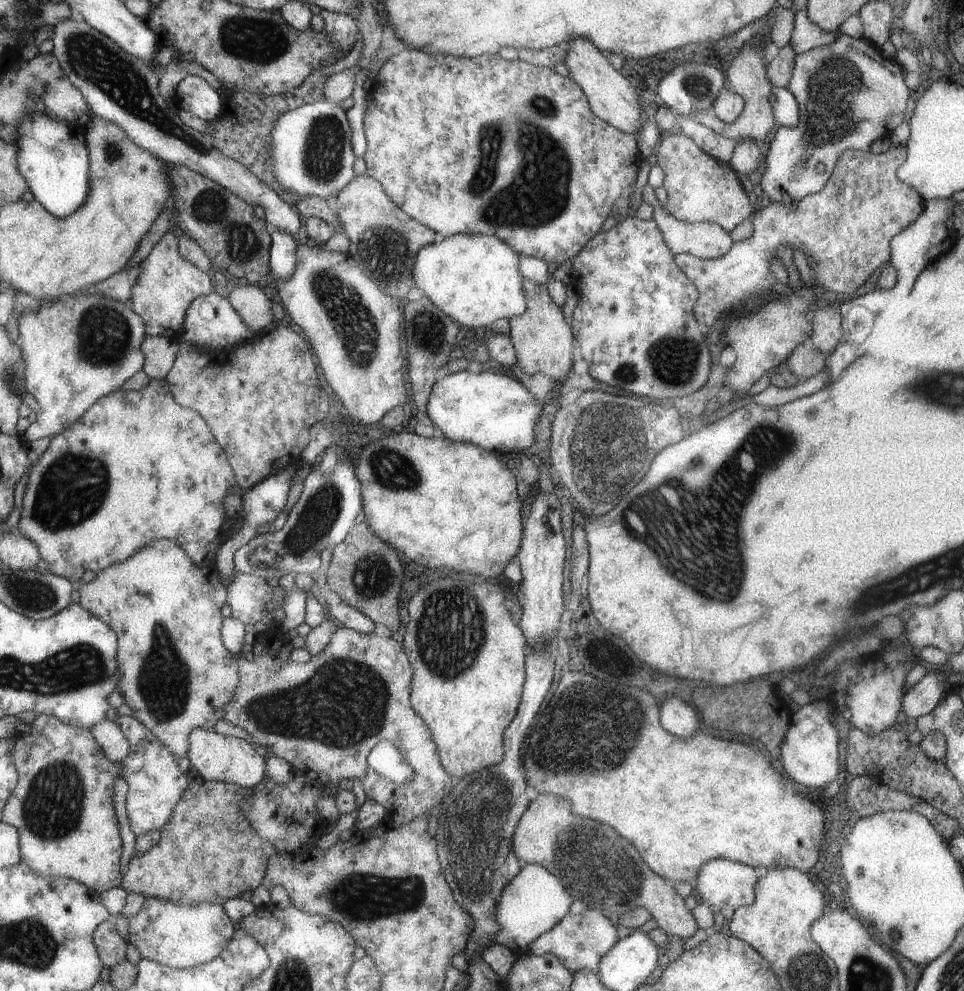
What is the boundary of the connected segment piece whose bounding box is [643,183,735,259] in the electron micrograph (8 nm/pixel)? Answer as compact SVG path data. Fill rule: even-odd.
M647 183L643 187L643 200L653 207L653 219L659 223L660 230L663 232L664 240L673 253L688 253L701 259L715 259L724 256L735 243L727 230L719 224L704 221L701 223L685 223L674 218L664 207L660 206L660 201L654 194L654 187Z

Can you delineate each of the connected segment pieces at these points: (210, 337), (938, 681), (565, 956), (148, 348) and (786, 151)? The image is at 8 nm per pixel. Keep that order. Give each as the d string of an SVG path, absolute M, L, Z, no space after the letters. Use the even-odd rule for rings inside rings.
M212 292L197 296L187 306L180 342L192 343L208 351L221 351L239 345L254 336L256 336L256 333L248 328L248 325L243 321L243 317L232 306L231 301L217 292Z
M939 672L928 673L920 682L908 689L903 704L907 717L919 719L936 708L946 695L943 677L944 674Z
M588 909L578 914L569 912L550 931L540 935L538 939L532 940L527 952L536 956L548 953L557 956L573 973L580 969L588 969L598 973L603 956L616 943L618 943L618 932L616 932L614 924L604 916L601 910Z
M147 335L142 341L141 348L146 354L144 372L150 380L166 378L176 360L179 343L172 342L165 336Z
M840 35L833 43L817 46L796 55L795 68L787 89L799 104L799 121L795 127L780 127L769 143L765 155L761 186L772 203L797 203L806 195L824 188L834 174L835 164L843 152L868 151L875 140L888 140L896 126L904 120L908 104L912 104L912 88L908 88L908 68L896 59L886 58L864 36L856 39Z

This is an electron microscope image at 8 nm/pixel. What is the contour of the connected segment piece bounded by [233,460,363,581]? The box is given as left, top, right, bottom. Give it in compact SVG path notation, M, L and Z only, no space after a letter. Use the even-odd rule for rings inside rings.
M352 460L337 462L329 474L321 474L310 467L300 478L304 489L284 526L276 532L254 536L235 552L233 559L238 572L257 575L267 581L288 573L309 576L320 568L322 550L334 550L344 542L354 520L363 511L361 482L356 478Z

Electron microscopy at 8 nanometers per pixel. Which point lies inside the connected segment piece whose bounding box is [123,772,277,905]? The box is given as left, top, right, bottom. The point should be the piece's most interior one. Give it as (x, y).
(209, 853)

